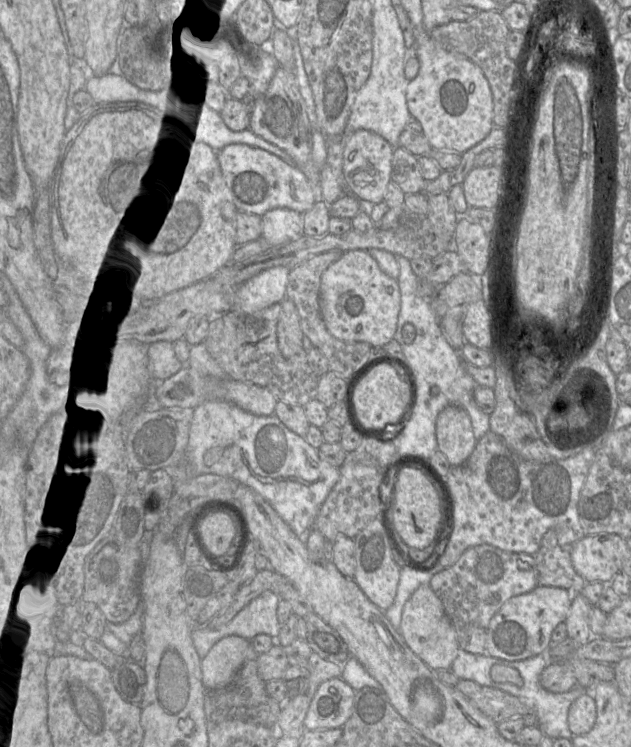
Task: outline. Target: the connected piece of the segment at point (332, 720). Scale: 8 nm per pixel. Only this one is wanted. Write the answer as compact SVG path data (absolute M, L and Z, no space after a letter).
M341 677L323 682L304 720L306 730L342 728L353 712L355 691Z

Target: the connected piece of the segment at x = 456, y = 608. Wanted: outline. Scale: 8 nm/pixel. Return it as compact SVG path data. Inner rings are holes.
M488 544L468 548L453 566L433 575L429 584L455 628L459 647L473 654L486 654L490 620L503 604L539 585L533 555L507 552Z

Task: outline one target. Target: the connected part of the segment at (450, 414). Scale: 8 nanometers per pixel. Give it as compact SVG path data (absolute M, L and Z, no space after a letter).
M459 406L445 407L437 416L436 440L451 466L464 463L477 443L468 413Z

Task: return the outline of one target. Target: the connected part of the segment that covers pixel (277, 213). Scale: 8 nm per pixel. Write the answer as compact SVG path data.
M277 208L261 216L261 238L269 247L287 244L303 236L303 214Z

